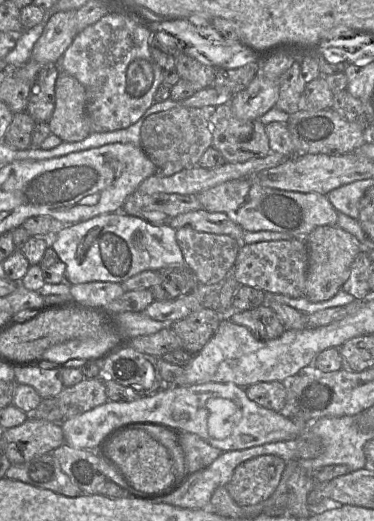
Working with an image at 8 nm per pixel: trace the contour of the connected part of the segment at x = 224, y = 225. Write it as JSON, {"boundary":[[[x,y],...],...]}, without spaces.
{"boundary":[[[203,209],[180,214],[170,221],[169,226],[175,230],[191,227],[198,232],[228,235],[240,241],[245,233],[225,213],[208,212]]]}

